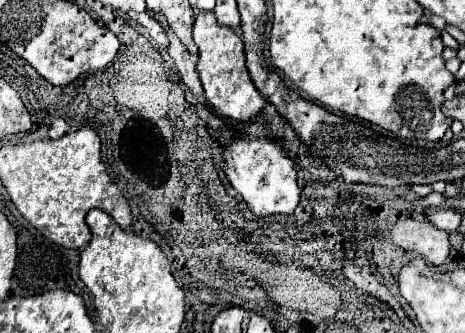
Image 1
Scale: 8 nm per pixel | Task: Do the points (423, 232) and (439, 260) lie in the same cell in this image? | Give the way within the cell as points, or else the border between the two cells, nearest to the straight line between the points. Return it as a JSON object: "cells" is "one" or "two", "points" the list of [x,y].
{"cells":"one","points":[[439,257]]}

